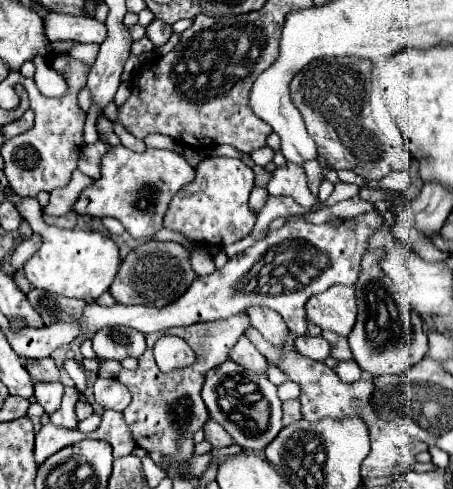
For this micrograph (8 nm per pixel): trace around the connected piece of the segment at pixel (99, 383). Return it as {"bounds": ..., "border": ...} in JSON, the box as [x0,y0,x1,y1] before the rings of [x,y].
{"bounds":[94,378,130,410],"border":[[[98,378],[94,382],[94,398],[100,406],[114,410],[124,410],[130,404],[130,392],[116,378]]]}

